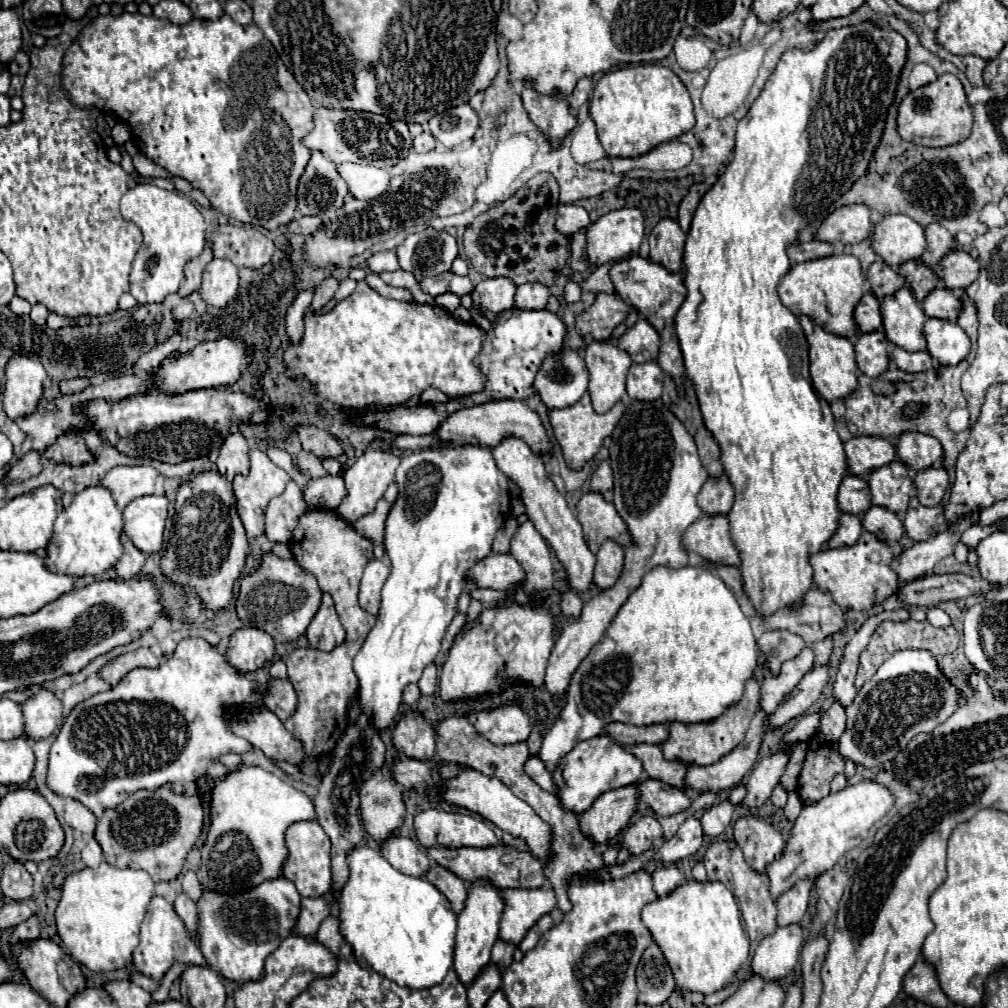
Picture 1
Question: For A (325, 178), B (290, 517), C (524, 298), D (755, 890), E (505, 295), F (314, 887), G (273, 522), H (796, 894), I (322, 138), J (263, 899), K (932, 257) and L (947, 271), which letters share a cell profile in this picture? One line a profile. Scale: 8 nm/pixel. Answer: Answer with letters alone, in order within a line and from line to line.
A
B G
C
D
E
F
H
I
J
K
L

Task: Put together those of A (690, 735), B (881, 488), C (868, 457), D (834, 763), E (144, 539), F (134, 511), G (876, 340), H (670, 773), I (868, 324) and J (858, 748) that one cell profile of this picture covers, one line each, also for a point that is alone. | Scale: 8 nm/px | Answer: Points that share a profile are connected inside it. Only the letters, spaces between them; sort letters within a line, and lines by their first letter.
A
B
C
D
E F
G
H
I
J

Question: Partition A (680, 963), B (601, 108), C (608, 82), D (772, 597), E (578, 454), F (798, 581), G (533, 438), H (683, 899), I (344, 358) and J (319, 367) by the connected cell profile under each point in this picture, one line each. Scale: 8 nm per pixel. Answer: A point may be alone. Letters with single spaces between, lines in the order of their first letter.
A H
B C
D F
E
G
I J

